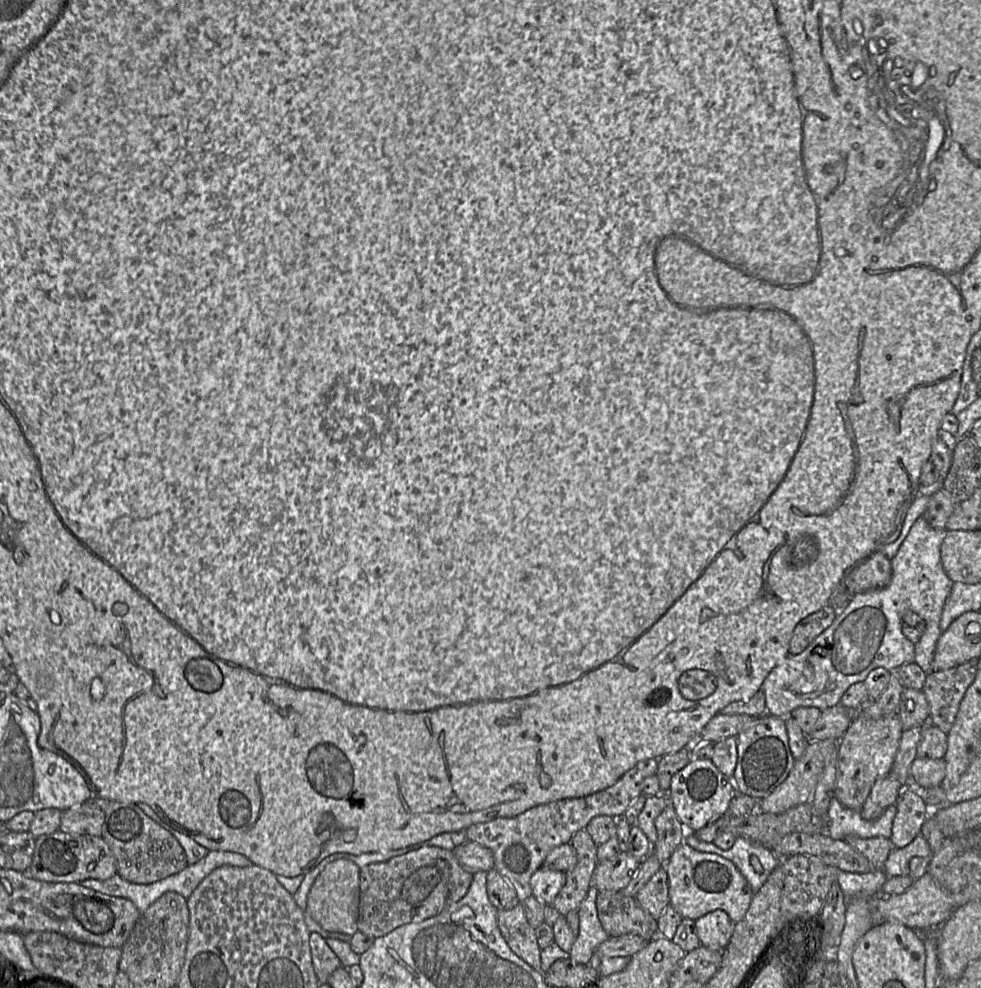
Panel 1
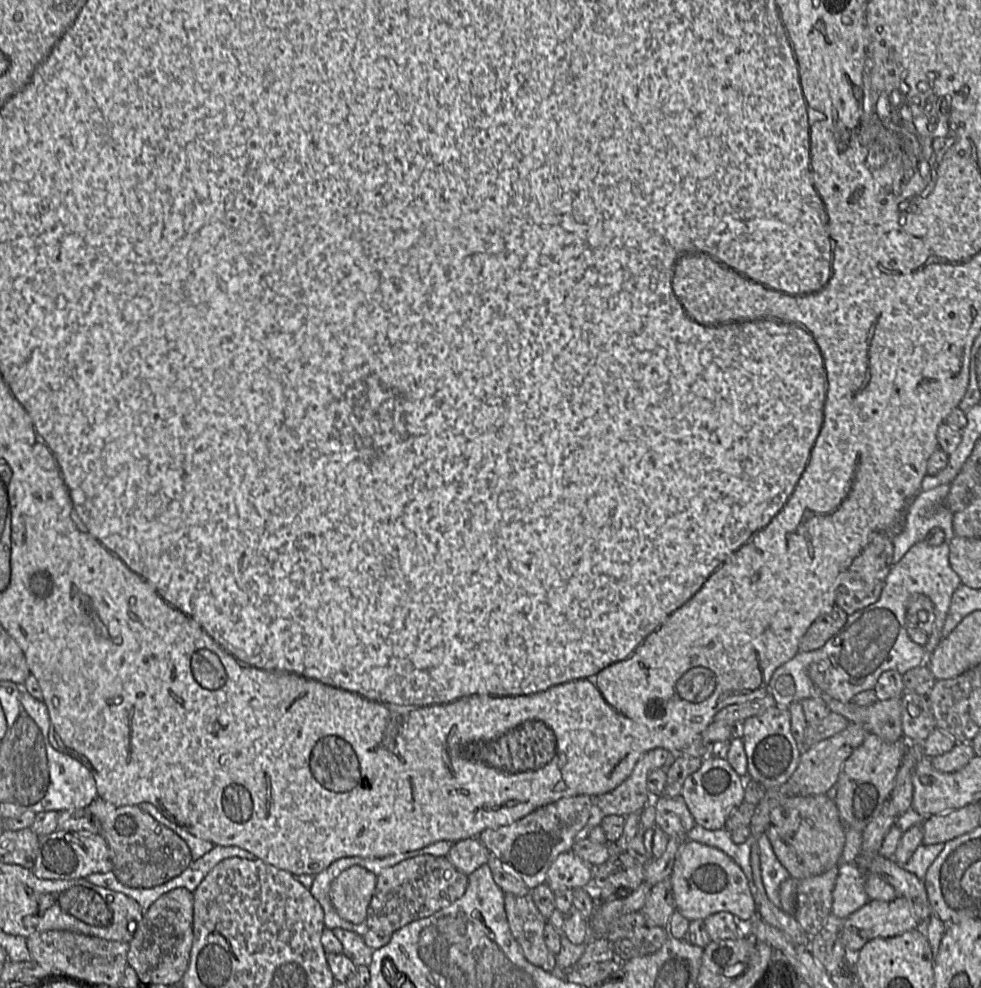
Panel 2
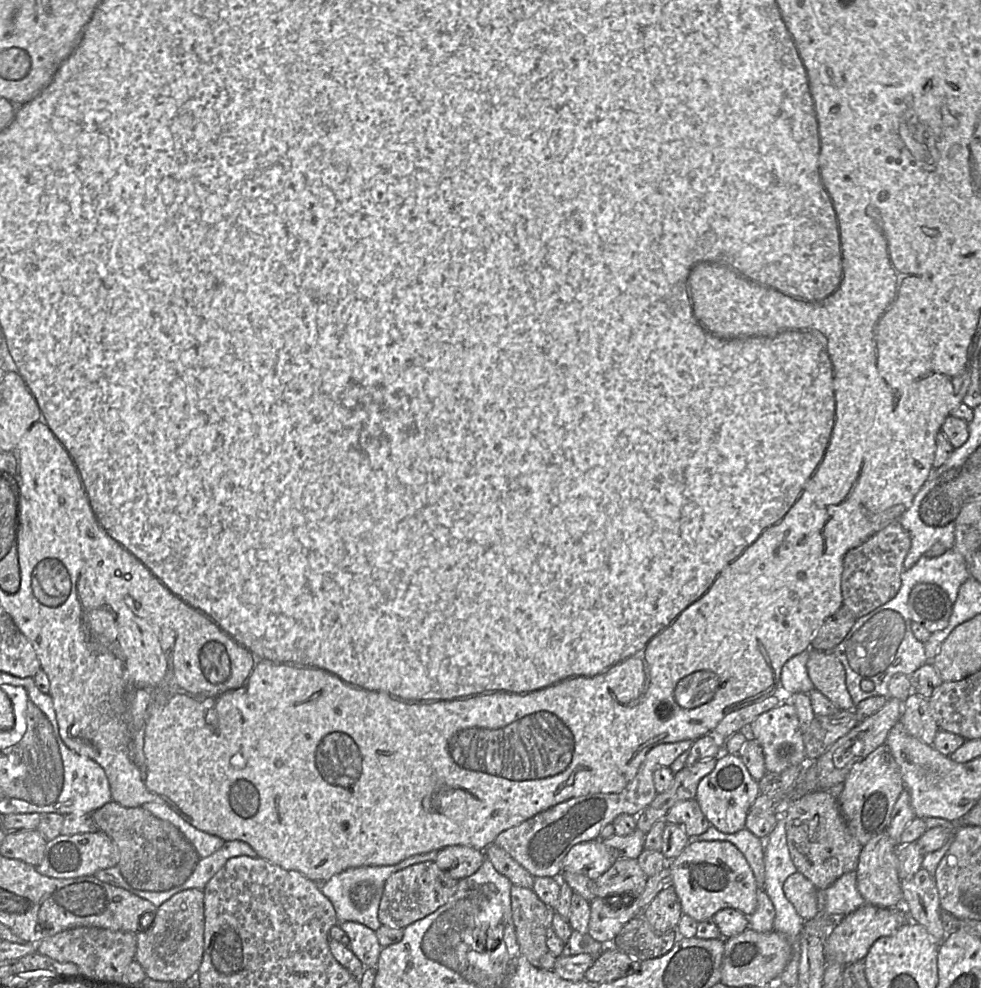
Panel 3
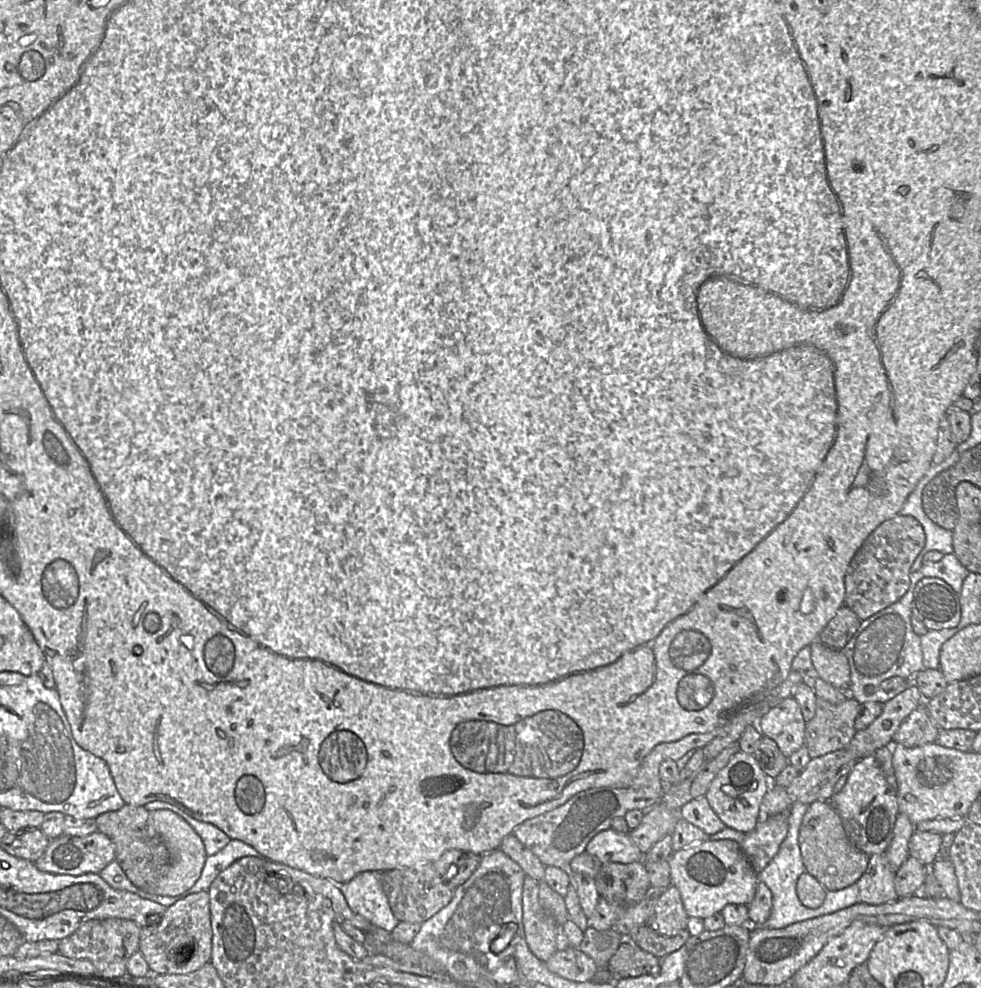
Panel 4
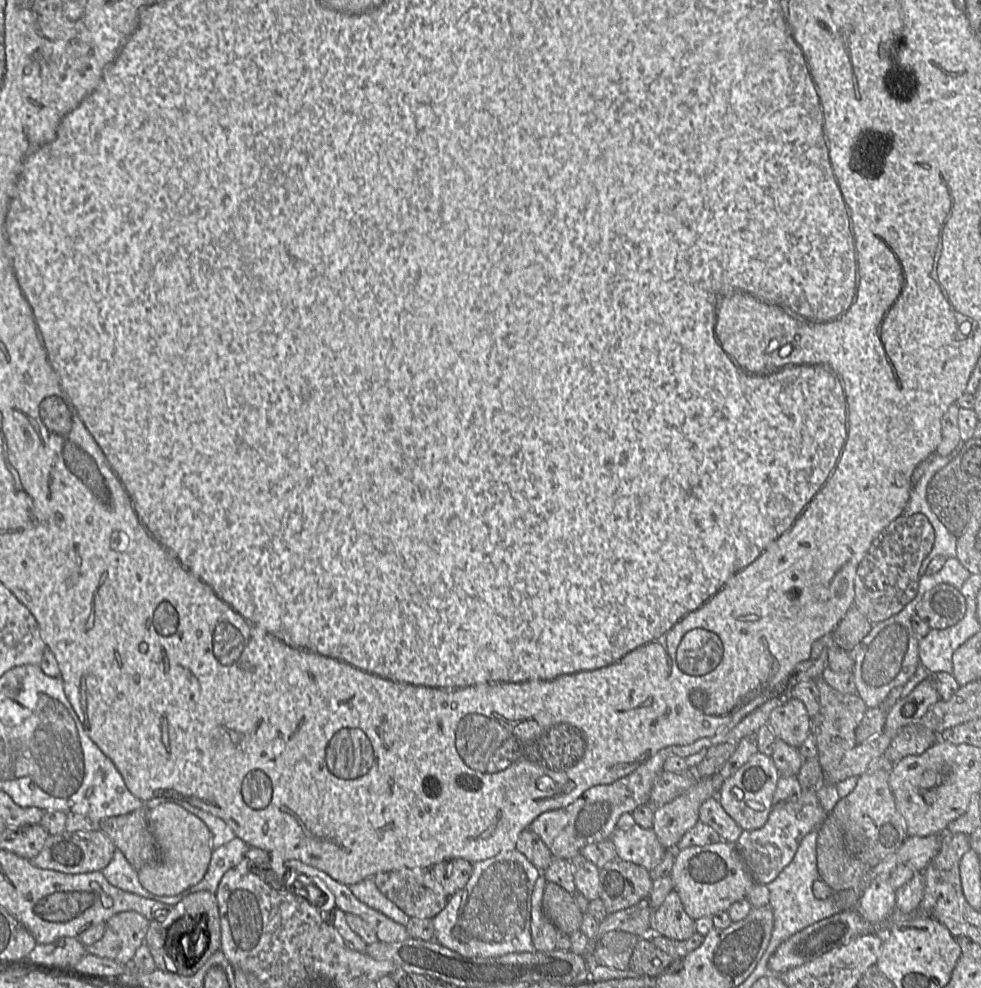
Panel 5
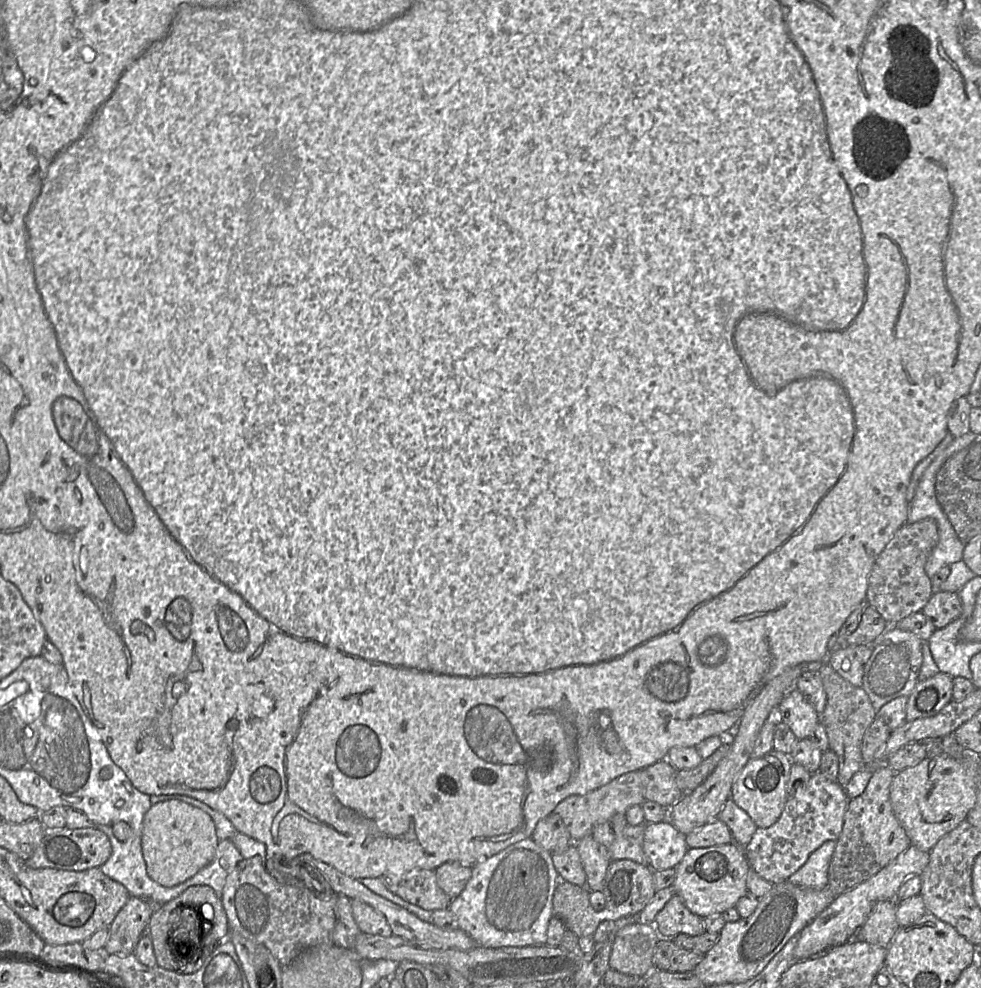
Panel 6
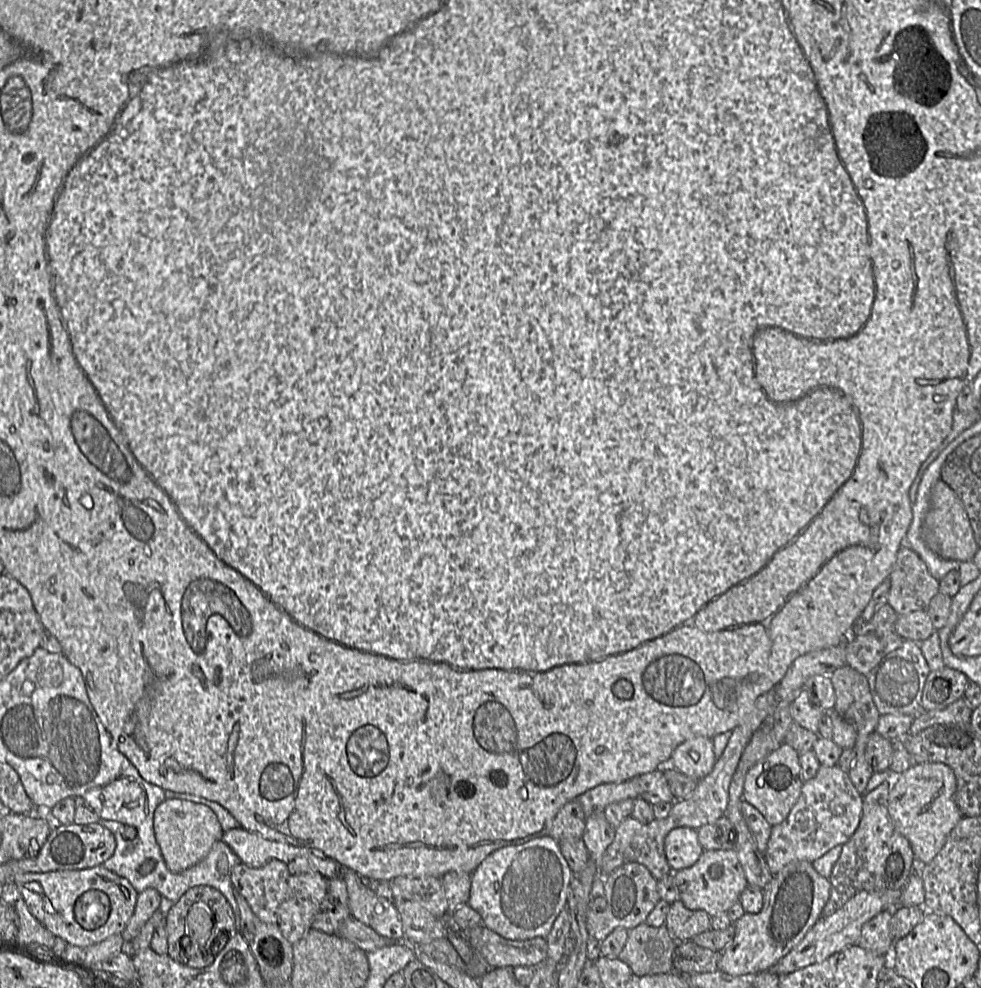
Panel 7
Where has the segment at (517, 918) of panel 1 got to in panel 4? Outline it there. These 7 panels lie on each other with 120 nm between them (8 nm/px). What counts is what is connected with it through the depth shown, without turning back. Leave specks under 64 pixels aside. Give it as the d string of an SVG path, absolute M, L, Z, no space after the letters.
M526 876L522 892L523 927L531 952L546 962L557 951L557 923L543 909L539 901L540 881Z

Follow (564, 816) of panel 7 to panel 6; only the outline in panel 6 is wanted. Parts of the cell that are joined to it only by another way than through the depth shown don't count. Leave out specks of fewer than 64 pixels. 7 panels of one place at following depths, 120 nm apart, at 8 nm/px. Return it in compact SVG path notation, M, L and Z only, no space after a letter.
M551 813L538 822L531 839L551 855L559 854L573 845L566 826L556 813Z

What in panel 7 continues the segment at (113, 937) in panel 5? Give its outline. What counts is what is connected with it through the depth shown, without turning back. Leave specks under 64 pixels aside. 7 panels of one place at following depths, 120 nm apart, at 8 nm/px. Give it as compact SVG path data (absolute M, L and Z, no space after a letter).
M147 888L138 894L134 913L121 934L125 944L132 942L147 920L159 909L161 897L154 888Z

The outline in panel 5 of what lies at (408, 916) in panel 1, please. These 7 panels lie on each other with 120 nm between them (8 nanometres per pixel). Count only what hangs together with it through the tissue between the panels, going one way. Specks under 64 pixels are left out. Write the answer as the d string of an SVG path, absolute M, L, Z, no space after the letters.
M429 868L400 869L377 873L373 880L379 890L410 918L433 919L446 906L449 896Z

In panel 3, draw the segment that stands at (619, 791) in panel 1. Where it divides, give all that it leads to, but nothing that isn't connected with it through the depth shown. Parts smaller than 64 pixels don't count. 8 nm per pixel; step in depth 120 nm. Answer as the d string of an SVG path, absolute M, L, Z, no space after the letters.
M684 740L653 747L646 754L635 777L621 792L571 798L501 832L493 843L504 849L535 878L560 877L562 861L573 846L598 839L601 829L617 816L628 814L636 817L653 801L657 795L653 782L654 771L660 767L669 767L677 757L691 748L693 742Z

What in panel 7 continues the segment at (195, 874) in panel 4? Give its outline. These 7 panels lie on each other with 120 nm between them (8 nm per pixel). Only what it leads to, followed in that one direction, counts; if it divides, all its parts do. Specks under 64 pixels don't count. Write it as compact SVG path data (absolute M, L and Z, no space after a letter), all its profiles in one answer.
M184 799L162 801L155 809L153 828L165 864L173 873L180 873L204 859L223 834L221 824L210 807Z

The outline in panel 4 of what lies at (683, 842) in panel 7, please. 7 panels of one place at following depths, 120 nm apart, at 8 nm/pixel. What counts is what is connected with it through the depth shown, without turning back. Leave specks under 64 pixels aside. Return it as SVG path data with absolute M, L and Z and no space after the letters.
M612 829L594 836L587 844L585 852L598 858L602 864L641 862L644 857L643 852L633 843L628 833L618 833Z

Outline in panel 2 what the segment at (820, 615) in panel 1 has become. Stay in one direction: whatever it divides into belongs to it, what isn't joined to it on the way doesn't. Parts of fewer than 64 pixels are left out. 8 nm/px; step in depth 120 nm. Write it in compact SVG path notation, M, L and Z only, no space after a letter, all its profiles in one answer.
M835 605L830 612L819 616L807 629L799 643L798 652L808 652L822 647L845 625L848 615Z

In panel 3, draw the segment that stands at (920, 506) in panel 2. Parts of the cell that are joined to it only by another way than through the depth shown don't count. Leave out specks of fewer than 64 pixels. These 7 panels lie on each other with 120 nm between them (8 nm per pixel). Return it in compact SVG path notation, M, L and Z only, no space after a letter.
M951 469L936 479L928 479L915 495L911 506L900 517L899 523L909 533L911 547L904 560L904 570L913 567L916 562L936 543L942 544L946 550L954 548L955 522L943 527L926 525L920 517L920 505L925 496L935 487L939 487L957 477L959 469Z

